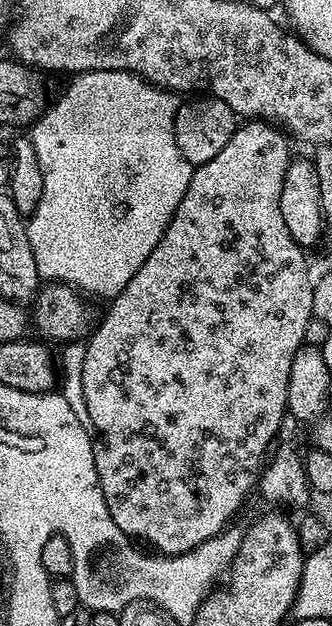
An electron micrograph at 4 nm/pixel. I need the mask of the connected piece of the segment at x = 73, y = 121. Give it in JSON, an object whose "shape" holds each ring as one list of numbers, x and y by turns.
{"shape":[[95,70,94,72,78,72,73,80,65,88,65,93,57,101,50,103,42,112,38,120,31,125,31,139,35,146,35,158,41,167,43,176,43,192,35,210,27,218,25,229,27,238,33,247,33,257,37,267,37,275,42,281,67,284,77,289,86,297,105,296,112,298,117,296,135,278,139,266,151,258,151,250,159,246,159,238,167,230,179,202,183,202,183,194,187,194,187,186,191,186,194,165,183,158,183,150,175,142,175,114,179,103,176,92,170,92,167,88,158,88,156,84,150,84,148,80,137,76,134,72,123,70]]}

